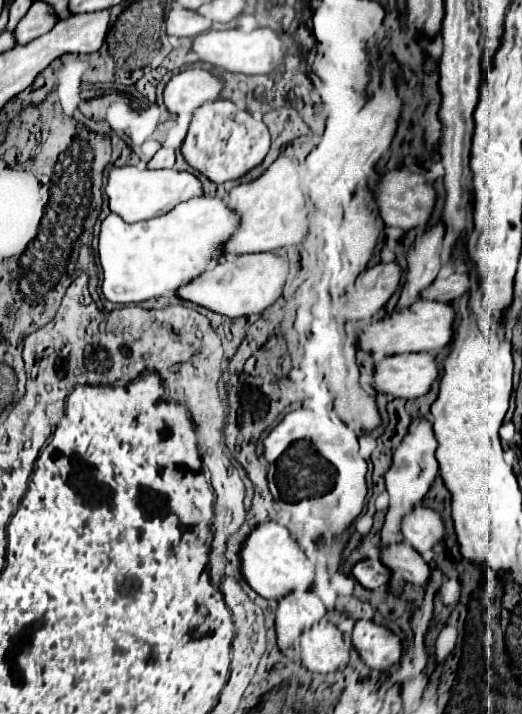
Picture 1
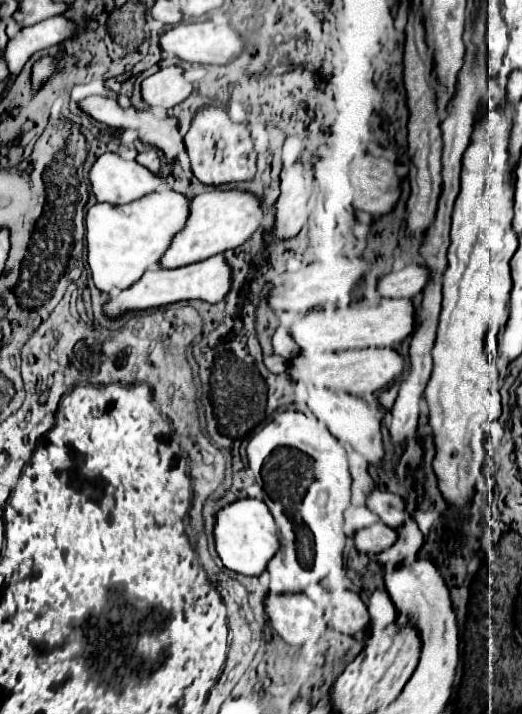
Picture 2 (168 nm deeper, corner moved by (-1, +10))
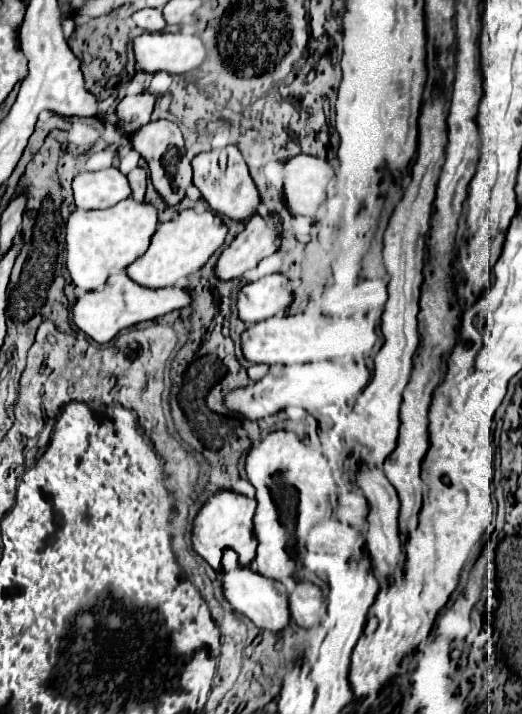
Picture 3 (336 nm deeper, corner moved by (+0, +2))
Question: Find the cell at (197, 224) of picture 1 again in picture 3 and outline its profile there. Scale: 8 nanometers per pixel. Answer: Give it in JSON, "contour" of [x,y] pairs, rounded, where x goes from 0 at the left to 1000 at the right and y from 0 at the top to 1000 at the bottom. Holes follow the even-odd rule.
{"contour":[[[257,277],[234,280],[230,286],[207,291],[207,294],[142,294],[126,311],[126,373],[138,387],[142,401],[153,409],[176,409],[195,403],[207,395],[207,384],[218,378],[241,378],[245,370],[253,370],[261,361],[276,359],[276,353],[287,345],[287,336],[303,319],[303,294],[299,289],[284,283],[261,283]]]}

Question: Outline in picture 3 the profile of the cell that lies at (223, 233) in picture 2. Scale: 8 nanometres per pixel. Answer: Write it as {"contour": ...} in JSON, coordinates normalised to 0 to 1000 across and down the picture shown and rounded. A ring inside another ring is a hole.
{"contour":[[[356,291],[337,303],[337,308],[330,305],[307,314],[299,331],[291,331],[291,342],[284,353],[268,364],[249,370],[241,381],[253,392],[264,392],[268,401],[284,401],[284,403],[318,403],[345,398],[360,387],[375,384],[406,361],[406,356],[429,342],[433,328],[437,328],[437,317],[406,294]]]}

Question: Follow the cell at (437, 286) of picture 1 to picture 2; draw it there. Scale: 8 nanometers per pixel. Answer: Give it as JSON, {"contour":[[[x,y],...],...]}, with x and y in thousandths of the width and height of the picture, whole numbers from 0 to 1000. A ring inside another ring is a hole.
{"contour":[[[780,370],[768,378],[753,378],[722,392],[722,409],[734,417],[791,417],[810,406],[818,392],[818,375],[799,370]]]}

